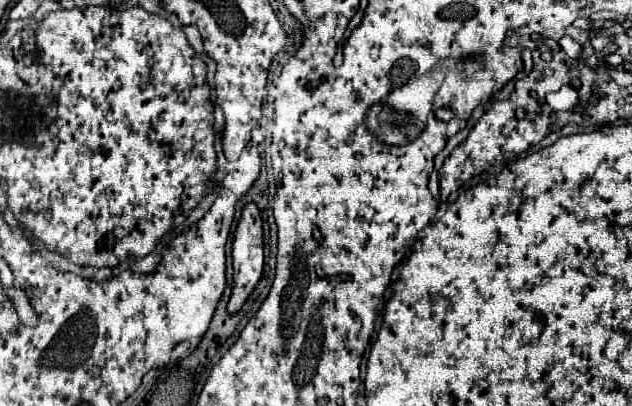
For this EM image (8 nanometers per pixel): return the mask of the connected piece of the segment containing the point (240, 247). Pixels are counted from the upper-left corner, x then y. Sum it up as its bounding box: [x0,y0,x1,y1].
[227,202,263,314]

